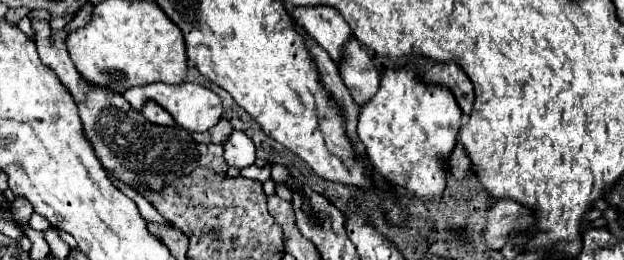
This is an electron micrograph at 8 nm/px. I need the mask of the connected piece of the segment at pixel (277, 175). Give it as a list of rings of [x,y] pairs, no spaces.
[[[272,164],[271,178],[276,183],[288,182],[292,179],[289,170],[280,164]]]

